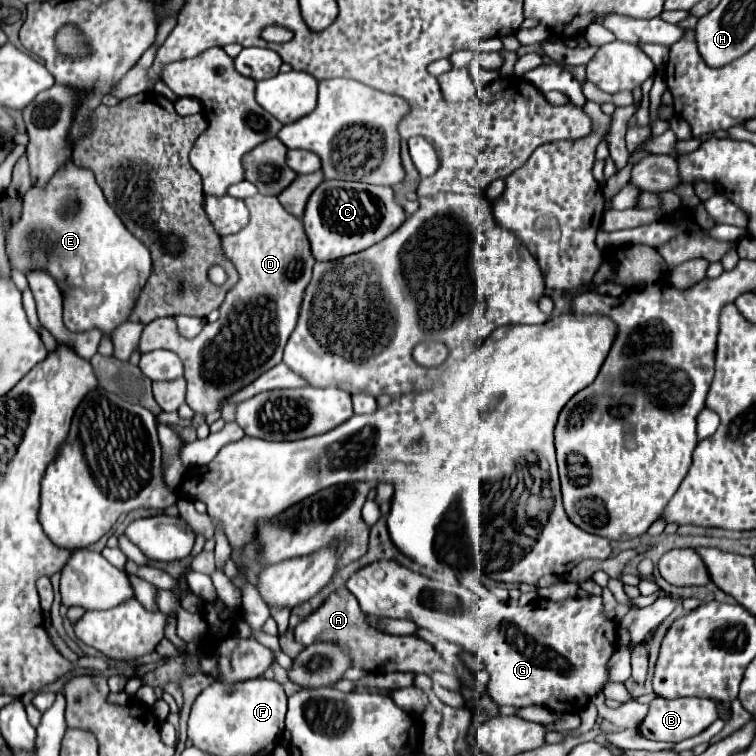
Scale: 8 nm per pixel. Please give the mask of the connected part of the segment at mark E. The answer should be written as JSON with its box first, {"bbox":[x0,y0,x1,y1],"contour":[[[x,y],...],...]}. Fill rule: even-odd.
{"bbox":[6,166,152,336],"contour":[[[76,166],[68,168],[68,172],[56,172],[48,186],[44,186],[44,192],[36,192],[36,188],[26,192],[24,212],[22,218],[12,224],[6,254],[12,258],[20,272],[24,272],[24,268],[32,268],[32,264],[40,264],[40,268],[48,268],[48,272],[52,272],[60,290],[68,288],[68,304],[64,304],[64,326],[70,332],[88,332],[96,328],[102,332],[102,336],[112,336],[120,324],[128,322],[142,292],[142,284],[146,284],[152,272],[152,258],[148,248],[128,232],[114,208],[108,206],[92,172]],[[68,188],[76,188],[76,194],[80,194],[80,212],[76,212],[72,220],[60,220],[60,216],[56,216],[56,208],[60,208],[60,200],[68,196]]]}

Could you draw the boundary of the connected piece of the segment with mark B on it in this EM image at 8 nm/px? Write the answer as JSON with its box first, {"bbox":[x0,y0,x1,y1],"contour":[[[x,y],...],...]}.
{"bbox":[640,698,718,744],"contour":[[[654,698],[650,702],[650,708],[648,708],[648,714],[644,716],[642,724],[640,724],[640,732],[650,738],[650,740],[660,740],[660,742],[670,742],[670,744],[676,744],[676,742],[682,742],[686,738],[692,738],[696,736],[698,732],[702,732],[704,728],[708,728],[714,720],[718,718],[718,712],[716,712],[716,704],[712,700],[706,700],[706,698],[674,698],[674,700],[664,700],[664,698]]]}

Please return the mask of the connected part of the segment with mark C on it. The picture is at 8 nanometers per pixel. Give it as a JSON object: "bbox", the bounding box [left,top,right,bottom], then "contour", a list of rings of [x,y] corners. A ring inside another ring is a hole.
{"bbox":[302,180,406,260],"contour":[[[326,180],[320,184],[320,188],[312,192],[302,218],[316,260],[334,260],[362,252],[398,230],[404,220],[406,210],[396,202],[390,186],[344,180]]]}

